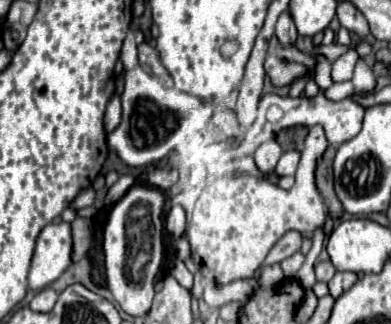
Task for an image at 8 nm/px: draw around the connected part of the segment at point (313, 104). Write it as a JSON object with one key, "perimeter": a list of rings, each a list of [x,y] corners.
{"perimeter":[[[268,93],[260,99],[260,107],[258,107],[258,117],[254,121],[254,125],[248,131],[248,139],[244,141],[244,147],[240,147],[238,157],[242,155],[252,155],[256,151],[258,145],[262,145],[264,141],[270,141],[276,137],[278,131],[288,129],[288,127],[312,127],[312,125],[322,125],[326,131],[326,137],[330,141],[330,145],[342,145],[344,141],[350,141],[352,137],[356,137],[362,129],[362,117],[364,117],[364,107],[354,101],[352,97],[342,99],[342,101],[330,101],[324,93],[318,93],[316,97],[280,97],[276,93]]]}

